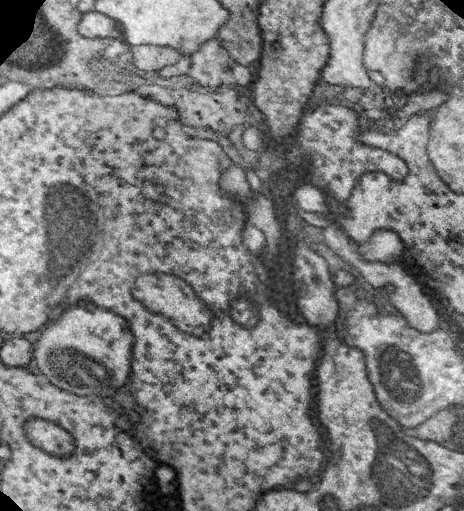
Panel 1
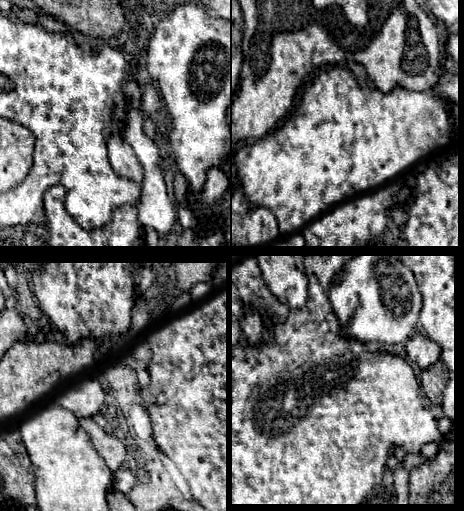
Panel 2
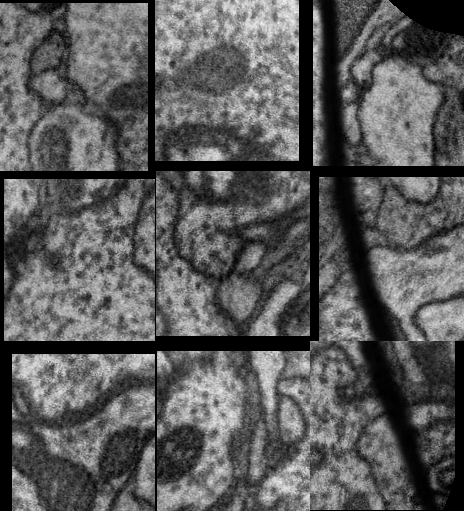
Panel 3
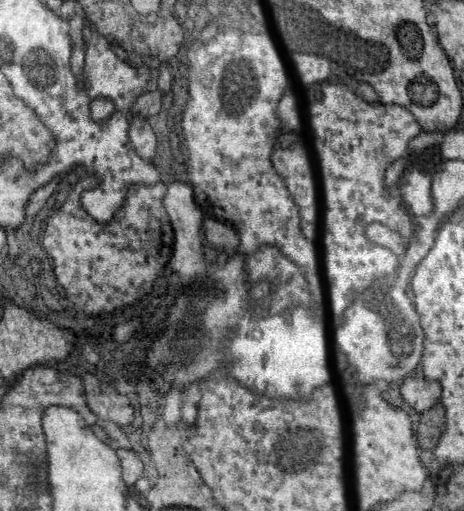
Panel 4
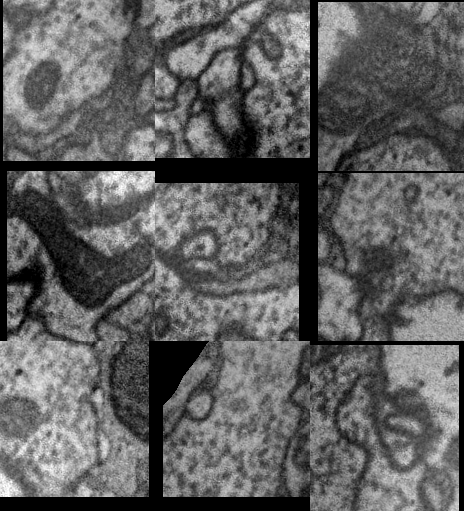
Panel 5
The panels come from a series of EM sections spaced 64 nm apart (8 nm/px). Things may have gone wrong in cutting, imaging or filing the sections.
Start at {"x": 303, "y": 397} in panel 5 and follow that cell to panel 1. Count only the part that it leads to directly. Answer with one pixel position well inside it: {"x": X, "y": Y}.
{"x": 17, "y": 353}

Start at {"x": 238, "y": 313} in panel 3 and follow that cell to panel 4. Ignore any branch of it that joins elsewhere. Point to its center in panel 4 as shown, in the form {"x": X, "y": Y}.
{"x": 222, "y": 236}

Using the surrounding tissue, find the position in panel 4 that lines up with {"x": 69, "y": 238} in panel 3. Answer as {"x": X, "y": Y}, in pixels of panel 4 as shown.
{"x": 371, "y": 259}

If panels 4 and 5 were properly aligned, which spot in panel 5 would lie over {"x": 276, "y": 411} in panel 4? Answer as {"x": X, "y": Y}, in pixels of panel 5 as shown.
{"x": 6, "y": 463}

